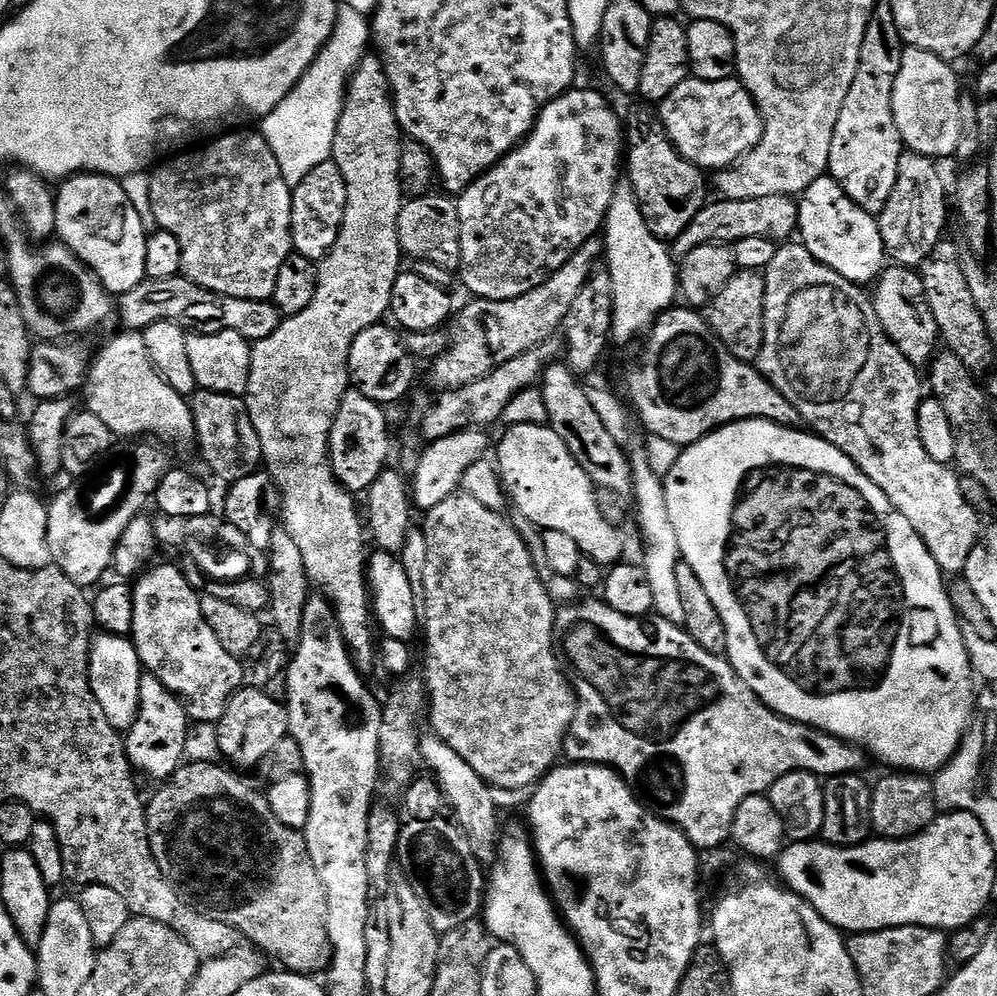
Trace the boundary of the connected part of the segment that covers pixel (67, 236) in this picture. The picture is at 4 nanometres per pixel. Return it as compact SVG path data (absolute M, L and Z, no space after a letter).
M95 174L70 176L56 192L56 236L81 260L110 294L134 290L146 279L146 242L148 236L138 218L138 210L126 198L119 179Z

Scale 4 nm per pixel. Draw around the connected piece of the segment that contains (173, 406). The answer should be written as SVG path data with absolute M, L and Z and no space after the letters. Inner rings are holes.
M136 330L121 333L121 336L106 341L91 361L86 377L87 411L104 422L113 437L155 438L173 449L193 447L196 427L191 403L160 377L150 362L143 335Z

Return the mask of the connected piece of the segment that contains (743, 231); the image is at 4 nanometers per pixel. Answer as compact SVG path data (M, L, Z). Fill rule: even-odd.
M771 196L770 198L750 198L749 200L713 199L705 204L694 222L682 230L682 234L671 241L670 251L673 257L683 258L690 250L707 244L737 244L742 238L770 238L784 242L797 231L800 222L800 210L797 201L790 196Z

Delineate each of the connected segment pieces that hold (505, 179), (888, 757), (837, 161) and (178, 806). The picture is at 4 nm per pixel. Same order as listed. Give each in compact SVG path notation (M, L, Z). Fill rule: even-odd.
M576 86L563 92L557 100L552 100L544 108L541 108L532 131L512 151L507 152L493 168L482 173L469 188L459 193L456 200L456 209L460 219L460 267L458 276L459 279L460 276L464 279L464 284L473 292L471 294L473 297L481 300L509 300L534 290L534 286L542 286L542 282L549 280L586 241L593 239L603 229L610 202L618 187L616 179L619 176L621 179L622 176L622 161L626 156L626 128L621 117L619 120L615 110L608 105L606 97L599 96L598 93L591 92L588 88L580 87Z
M740 420L737 424L728 424L725 428L717 428L708 436L702 437L697 444L687 445L681 451L678 462L674 462L674 466L667 476L663 477L663 482L664 493L666 494L666 510L670 518L670 526L674 530L674 538L680 547L683 563L688 564L690 570L694 570L694 574L698 574L698 582L702 582L706 594L710 594L710 602L714 602L714 610L718 610L718 614L722 618L722 626L726 626L726 646L728 647L726 659L734 671L742 678L745 686L766 707L772 709L779 716L785 716L793 724L804 724L807 728L817 728L819 732L829 732L838 740L846 740L849 744L854 744L867 753L871 759L873 756L874 759L889 764L889 769L892 770L915 772L917 774L936 774L941 771L940 756L948 756L950 759L954 759L956 751L960 748L960 743L968 735L969 730L965 724L958 724L958 714L971 714L975 717L978 712L978 691L976 692L975 686L972 685L974 673L972 664L968 660L968 651L964 645L965 629L962 627L954 606L950 602L946 587L946 576L945 573L941 572L938 562L934 562L930 550L926 550L922 538L918 538L914 526L910 526L910 522L906 522L906 518L902 518L902 514L890 502L890 498L886 498L886 494L882 494L882 490L878 490L878 486L874 486L874 482L870 482L870 478L866 478L866 474L862 474L862 470L858 470L858 466L854 466L851 458L846 454L842 454L842 450L838 450L838 446L826 442L821 436L815 435L811 431L778 426L769 420Z
M877 3L862 42L854 86L850 86L850 94L846 94L842 114L838 114L838 126L834 126L834 142L830 142L827 175L835 178L862 210L873 214L879 214L886 202L890 202L894 182L898 182L898 162L906 151L892 109L894 82L902 66L905 47L891 3Z
M185 762L180 769L163 781L160 788L146 804L148 818L148 841L152 847L154 858L158 862L158 870L162 870L164 880L184 899L192 911L198 914L206 914L206 918L214 918L214 922L226 922L234 930L238 930L245 941L257 944L264 952L269 952L277 960L281 969L289 972L300 972L303 976L320 974L332 963L332 943L328 937L328 899L326 898L326 886L322 886L322 878L318 878L318 870L314 870L314 862L310 862L310 850L306 846L306 838L303 831L282 826L278 818L268 809L268 797L263 791L255 792L248 784L239 780L237 773L231 767L219 768L216 764L191 764Z

